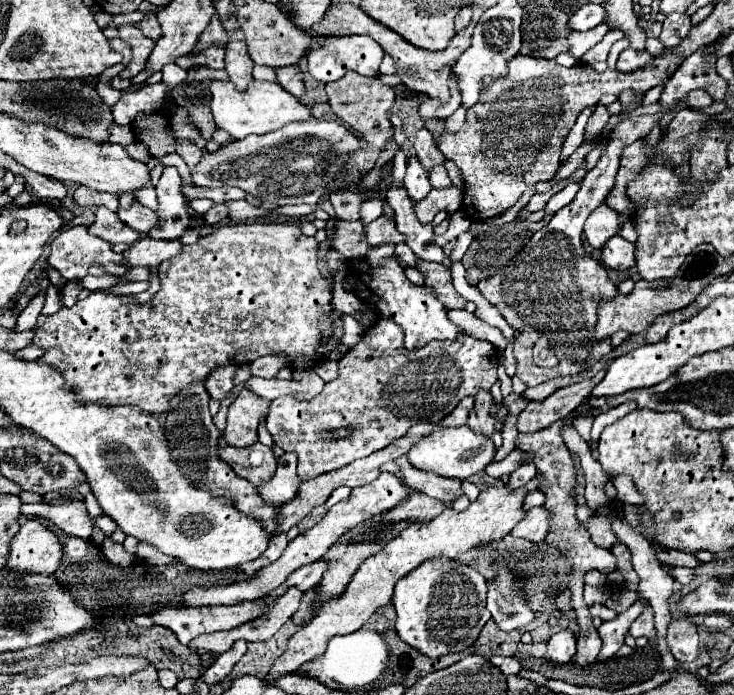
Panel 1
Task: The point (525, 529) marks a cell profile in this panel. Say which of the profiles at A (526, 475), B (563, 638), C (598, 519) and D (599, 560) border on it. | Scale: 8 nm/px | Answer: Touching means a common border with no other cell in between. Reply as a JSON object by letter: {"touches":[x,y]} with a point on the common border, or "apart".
{"A":"apart","B":"apart","C":"apart","D":{"touches":[547,521]}}

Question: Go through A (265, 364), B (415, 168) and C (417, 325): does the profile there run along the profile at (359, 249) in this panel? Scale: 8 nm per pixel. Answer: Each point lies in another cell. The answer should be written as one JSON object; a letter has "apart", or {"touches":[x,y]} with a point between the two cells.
{"A":"apart","B":"apart","C":{"touches":[356,259]}}

